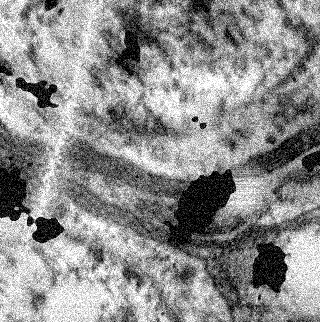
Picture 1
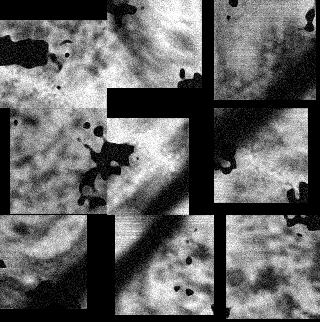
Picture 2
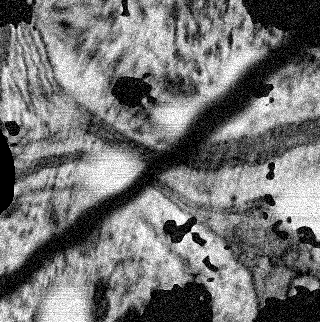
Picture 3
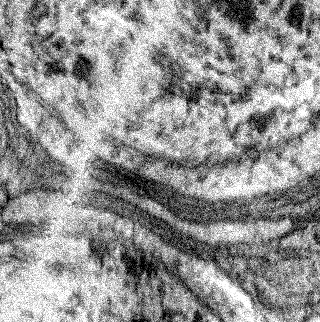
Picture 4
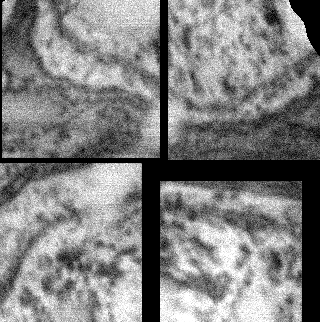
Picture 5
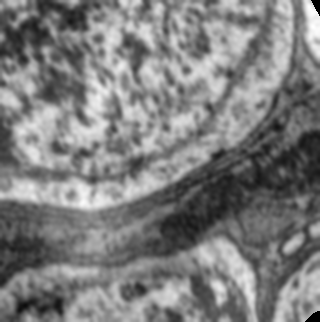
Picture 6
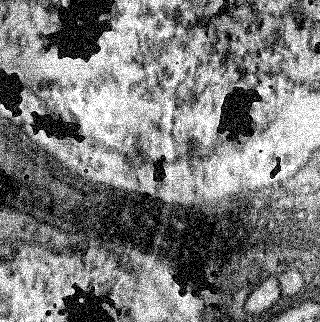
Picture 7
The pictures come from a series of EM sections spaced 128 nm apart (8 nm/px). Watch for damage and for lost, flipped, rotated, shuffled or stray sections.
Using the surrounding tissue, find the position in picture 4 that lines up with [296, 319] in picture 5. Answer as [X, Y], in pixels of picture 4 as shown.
[51, 33]

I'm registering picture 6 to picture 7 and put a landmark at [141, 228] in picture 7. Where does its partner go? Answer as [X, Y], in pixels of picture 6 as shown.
[156, 236]

